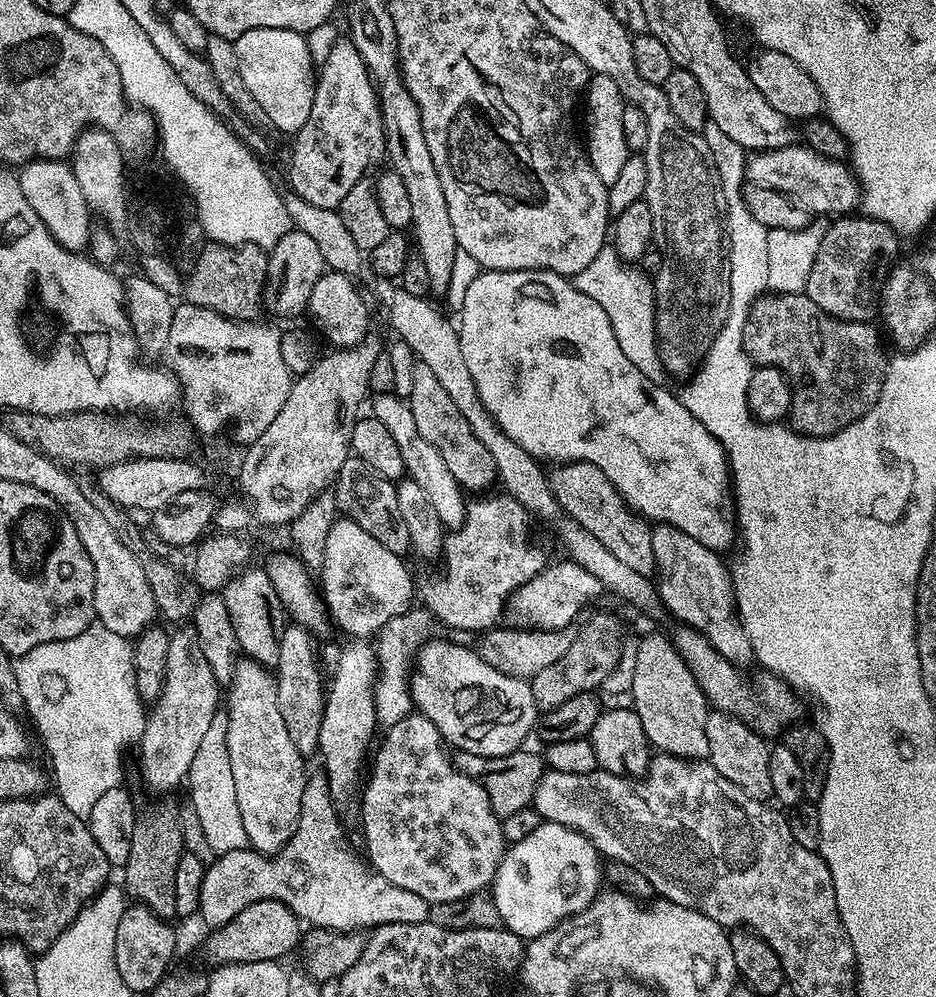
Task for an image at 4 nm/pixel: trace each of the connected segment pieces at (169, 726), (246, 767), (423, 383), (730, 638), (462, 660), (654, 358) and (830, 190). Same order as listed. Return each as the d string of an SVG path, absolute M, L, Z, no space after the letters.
M180 626L168 637L166 650L166 678L164 679L163 692L156 703L147 713L144 722L144 732L140 735L138 749L140 748L140 766L145 782L156 792L168 792L180 782L187 779L189 768L192 766L194 754L198 754L198 745L202 737L208 733L210 722L218 714L222 704L222 684L216 680L214 670L207 664L199 648L199 639L195 631L188 626Z
M247 658L235 661L232 679L226 688L226 708L227 704L226 750L230 750L231 773L234 776L238 809L245 827L246 840L261 854L275 854L282 850L282 846L286 846L298 826L302 810L302 790L306 779L306 760L294 746L286 730L286 722L282 722L282 710L278 710L275 675L263 664Z
M419 362L413 363L412 373L414 378L410 381L410 394L406 397L410 406L410 414L414 414L414 422L418 425L418 434L438 450L438 455L442 457L442 462L446 462L450 474L460 483L461 488L472 494L484 494L493 483L497 483L498 477L494 458L478 438L474 438L474 430L470 430L470 422L462 418L462 410L454 406L450 394L446 394L446 389L434 378L430 366Z
M656 524L652 528L652 545L656 563L654 583L663 611L680 620L676 622L683 627L700 632L712 643L712 648L733 665L744 666L747 660L751 661L752 647L736 614L732 574L729 565L720 561L721 553L702 546L698 538L690 538L690 534L669 524Z
M448 640L421 643L414 656L410 683L415 711L428 718L440 731L445 745L451 746L456 752L469 752L479 756L505 756L511 752L519 752L523 745L520 743L531 732L533 735L537 727L538 709L531 683L494 670L494 666L486 663L475 647L451 644Z
M606 246L598 250L598 258L586 266L574 277L574 283L582 294L594 298L602 310L606 310L606 318L614 326L614 338L618 338L618 346L622 346L622 354L642 370L651 380L660 382L666 373L662 367L660 349L656 338L656 294L654 284L633 266L616 253L615 248Z
M792 143L768 152L753 152L746 160L746 180L749 184L766 186L786 194L795 204L801 204L809 214L839 218L857 211L860 202L860 181L843 160L831 160L812 148Z

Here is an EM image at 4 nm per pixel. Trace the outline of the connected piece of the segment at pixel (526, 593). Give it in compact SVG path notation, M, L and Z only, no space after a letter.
M561 560L561 564L549 563L509 598L506 616L507 619L512 619L509 621L515 627L545 632L555 628L567 628L577 623L576 615L587 604L594 603L602 596L600 583L598 578L594 578L594 574L582 570L582 566L578 566L573 560Z

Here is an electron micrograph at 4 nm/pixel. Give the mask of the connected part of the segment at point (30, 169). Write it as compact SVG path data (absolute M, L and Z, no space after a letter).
M29 160L19 169L18 179L22 194L26 194L26 202L34 206L34 214L42 218L46 230L52 232L52 237L67 252L83 253L94 227L94 216L86 198L82 198L78 178L74 178L71 167L64 160Z

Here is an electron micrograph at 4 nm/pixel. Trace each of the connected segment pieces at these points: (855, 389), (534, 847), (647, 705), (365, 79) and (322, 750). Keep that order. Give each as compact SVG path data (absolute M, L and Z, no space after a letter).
M804 292L772 294L772 302L762 306L758 316L756 332L750 330L749 321L744 324L744 348L764 354L758 356L760 366L770 360L780 362L780 368L790 366L784 377L792 385L790 426L795 432L801 436L832 436L861 420L878 402L890 356L884 353L884 344L871 323L835 320L818 310Z
M542 822L522 842L508 844L496 878L490 885L490 895L498 906L501 925L507 931L518 934L525 941L559 928L565 920L586 910L602 891L602 857L581 832L570 830L561 824Z
M668 636L639 637L630 704L642 718L642 730L646 730L646 738L657 753L689 762L707 757L710 742L706 742L706 718L710 705Z
M337 39L334 50L326 62L319 65L314 90L314 106L310 106L310 118L296 133L292 144L292 157L288 160L288 184L291 195L310 202L310 206L339 209L342 198L354 182L365 177L368 167L376 159L385 155L384 127L380 117L380 101L376 98L376 90L372 80L368 77L368 68L362 62L358 50L351 39Z
M337 518L330 526L330 534L326 534L326 550L324 551L324 565L318 573L319 579L324 579L322 584L322 599L327 615L333 625L337 624L348 636L356 640L348 640L340 648L336 656L336 677L326 684L326 699L324 701L324 713L322 714L322 726L320 727L320 746L318 756L324 759L322 771L328 776L330 786L330 798L332 803L341 809L348 808L357 803L358 789L362 784L362 772L360 767L364 764L364 755L372 744L372 735L378 732L376 722L376 707L374 706L374 694L376 693L376 681L378 679L378 652L375 652L366 641L376 631L387 629L388 624L395 616L405 615L412 604L412 576L408 573L405 561L395 556L378 538L370 538L358 522L347 518Z

